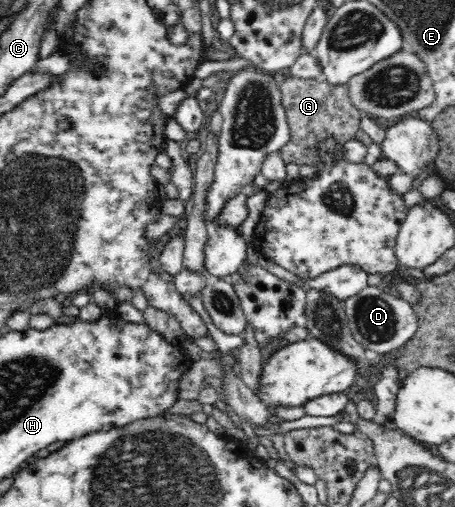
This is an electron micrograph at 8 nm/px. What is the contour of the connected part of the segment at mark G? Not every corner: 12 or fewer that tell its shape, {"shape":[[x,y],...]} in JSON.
{"shape":[[282,74],[287,164],[338,162],[365,116],[347,83]]}

